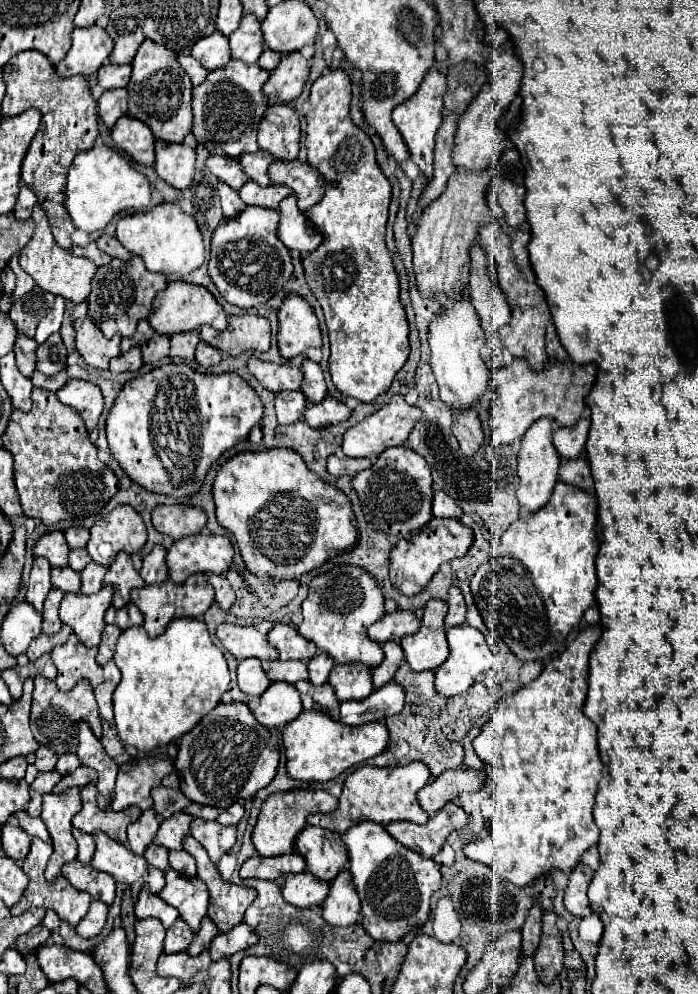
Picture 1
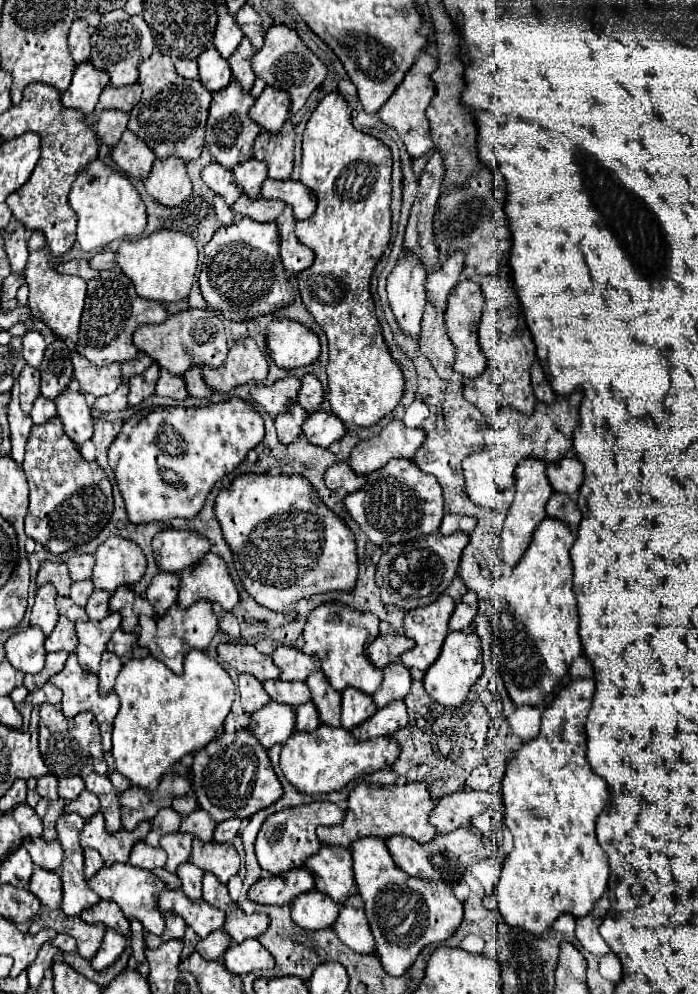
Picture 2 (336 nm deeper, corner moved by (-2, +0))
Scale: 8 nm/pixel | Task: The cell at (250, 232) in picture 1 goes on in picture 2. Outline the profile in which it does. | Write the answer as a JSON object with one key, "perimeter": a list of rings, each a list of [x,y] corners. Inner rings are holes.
{"perimeter":[[[242,218],[238,224],[222,226],[204,246],[204,256],[206,260],[198,276],[200,292],[208,306],[226,320],[244,322],[294,302],[278,256],[278,230],[274,222],[258,224],[250,218]]]}

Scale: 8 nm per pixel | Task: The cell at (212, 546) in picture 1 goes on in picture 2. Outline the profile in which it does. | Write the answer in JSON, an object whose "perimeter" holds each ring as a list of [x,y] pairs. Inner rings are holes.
{"perimeter":[[[206,554],[198,564],[186,568],[180,576],[178,606],[188,608],[200,598],[218,602],[226,612],[238,604],[238,592],[232,584],[224,560],[216,554]]]}

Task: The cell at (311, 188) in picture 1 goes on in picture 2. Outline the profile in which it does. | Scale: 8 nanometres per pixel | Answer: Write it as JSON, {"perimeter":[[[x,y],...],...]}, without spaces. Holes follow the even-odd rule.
{"perimeter":[[[266,178],[262,184],[262,198],[266,200],[282,200],[292,206],[296,220],[306,220],[316,210],[316,196],[302,182],[296,180],[272,180]]]}

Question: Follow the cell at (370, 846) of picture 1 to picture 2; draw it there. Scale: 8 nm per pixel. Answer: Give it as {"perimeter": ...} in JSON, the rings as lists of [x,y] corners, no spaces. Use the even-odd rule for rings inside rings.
{"perimeter":[[[362,838],[350,846],[350,852],[354,858],[354,880],[376,938],[376,954],[390,976],[402,976],[412,968],[424,946],[440,944],[456,934],[462,922],[462,902],[454,896],[452,886],[424,882],[402,872],[390,858],[382,838]]]}

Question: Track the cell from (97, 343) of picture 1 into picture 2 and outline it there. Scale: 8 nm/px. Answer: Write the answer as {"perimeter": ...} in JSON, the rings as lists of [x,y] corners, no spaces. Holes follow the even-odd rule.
{"perimeter":[[[78,352],[72,354],[72,364],[74,364],[74,380],[78,380],[80,390],[96,398],[112,394],[122,382],[122,372],[118,364],[98,368]]]}

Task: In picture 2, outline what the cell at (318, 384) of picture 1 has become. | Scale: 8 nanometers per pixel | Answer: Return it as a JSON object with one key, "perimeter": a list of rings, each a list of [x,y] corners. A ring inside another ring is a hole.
{"perimeter":[[[306,374],[302,380],[302,388],[298,392],[298,404],[302,404],[306,412],[314,412],[318,410],[322,400],[324,400],[324,392],[320,380],[314,374]]]}

